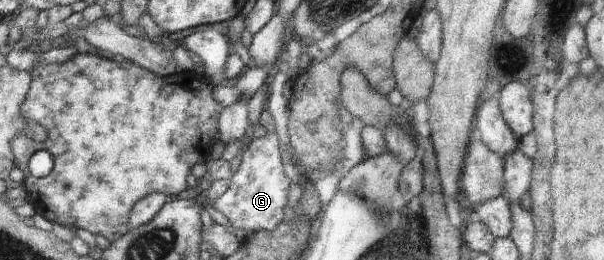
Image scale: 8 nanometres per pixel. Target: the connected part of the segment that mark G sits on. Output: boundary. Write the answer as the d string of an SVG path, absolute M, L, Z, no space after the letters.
M271 129L266 135L254 138L236 162L228 190L215 203L218 211L230 221L233 232L238 228L271 232L284 221L291 181L284 174L280 155L277 134Z

